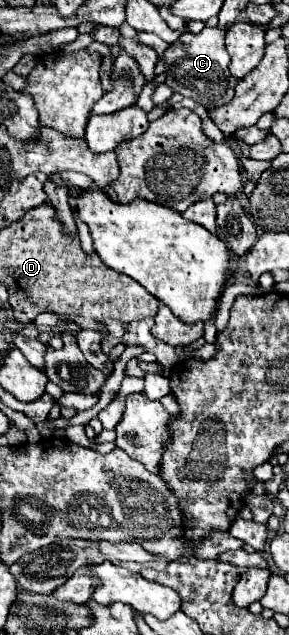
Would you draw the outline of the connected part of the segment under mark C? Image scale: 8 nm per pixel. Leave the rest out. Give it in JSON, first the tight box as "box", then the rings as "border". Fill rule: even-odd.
{"box":[164,27,238,109],"border":[[[204,27],[200,33],[182,33],[176,43],[164,53],[166,61],[166,83],[172,91],[182,93],[182,97],[192,97],[196,103],[212,109],[226,105],[232,99],[232,91],[238,85],[238,79],[228,73],[230,55],[224,47],[224,29]]]}

